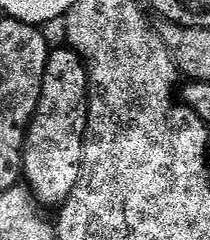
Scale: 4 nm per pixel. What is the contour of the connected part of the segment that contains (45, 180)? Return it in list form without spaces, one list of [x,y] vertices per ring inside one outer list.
[[[67,46],[53,47],[48,54],[36,115],[32,117],[28,125],[22,165],[23,179],[26,181],[27,187],[32,189],[32,195],[40,201],[41,205],[63,205],[78,182],[80,164],[84,160],[84,135],[88,129],[89,99],[90,81],[88,79],[88,67],[84,64],[84,59],[74,49]]]

